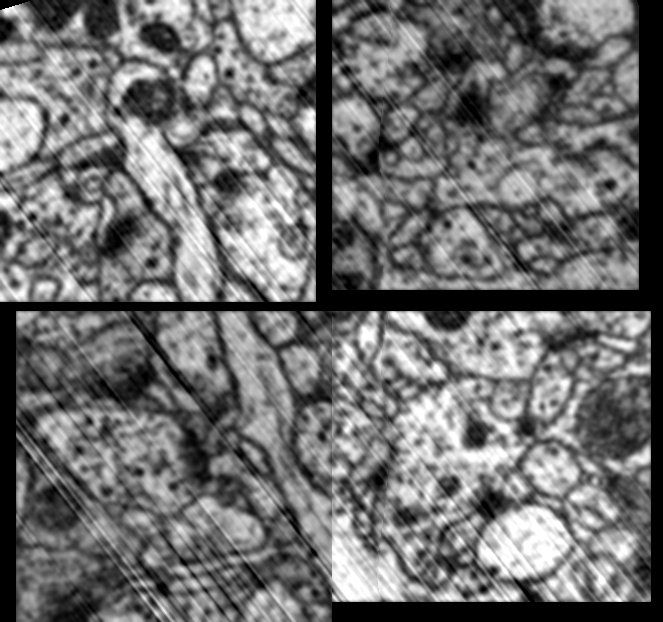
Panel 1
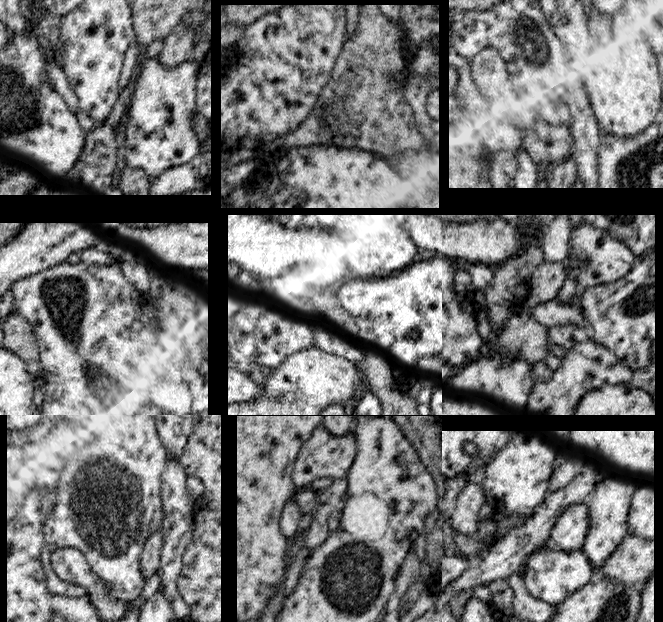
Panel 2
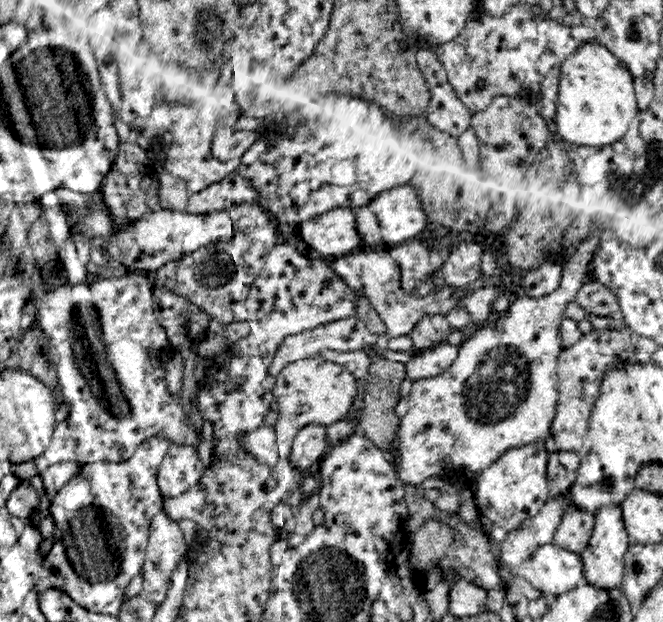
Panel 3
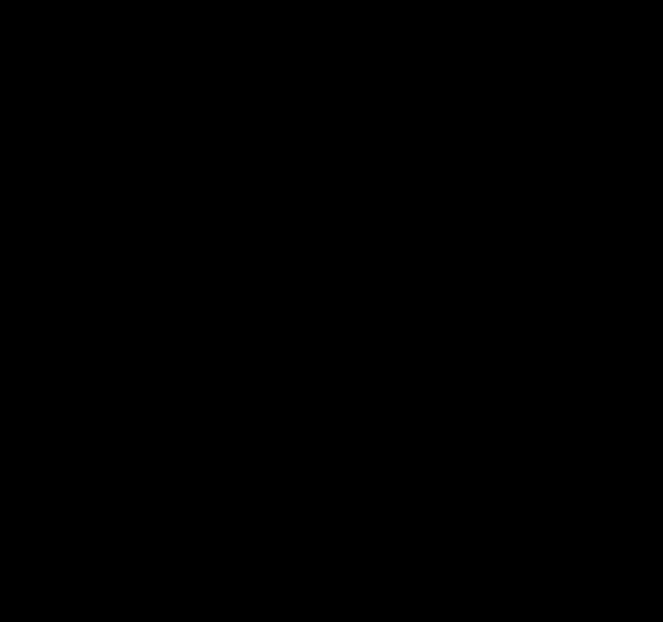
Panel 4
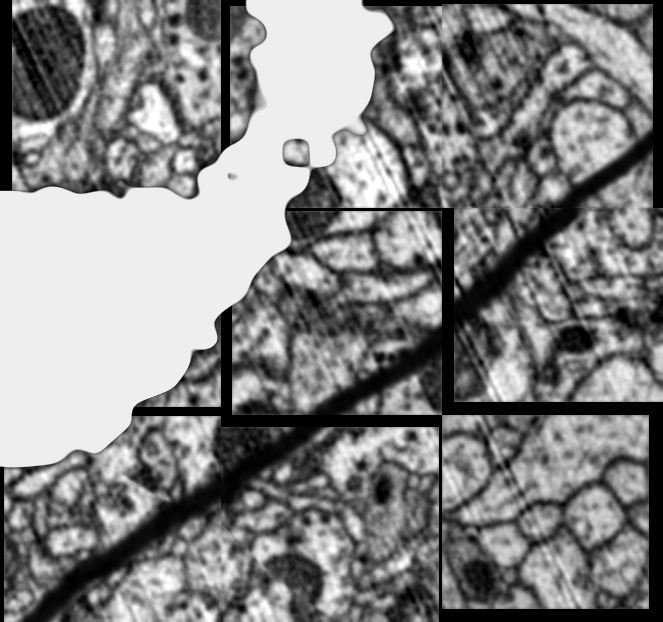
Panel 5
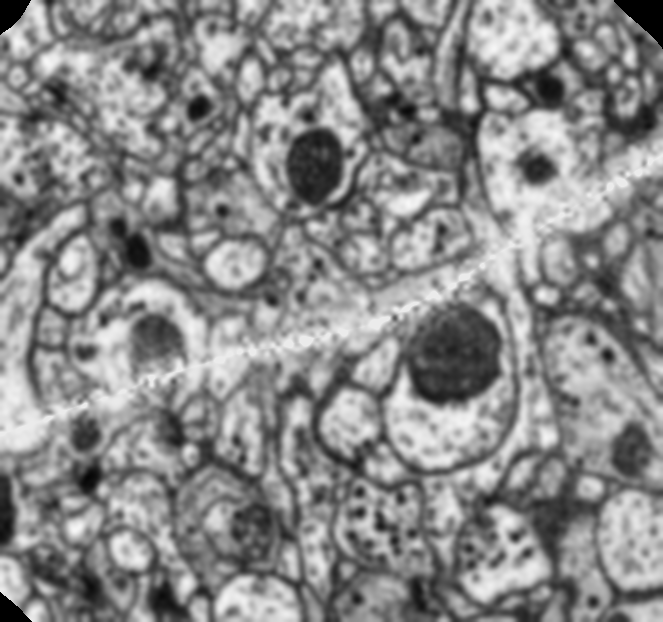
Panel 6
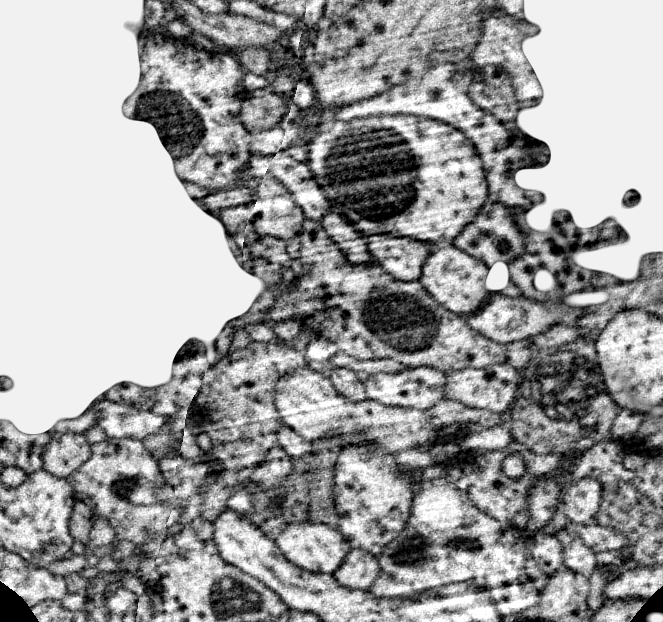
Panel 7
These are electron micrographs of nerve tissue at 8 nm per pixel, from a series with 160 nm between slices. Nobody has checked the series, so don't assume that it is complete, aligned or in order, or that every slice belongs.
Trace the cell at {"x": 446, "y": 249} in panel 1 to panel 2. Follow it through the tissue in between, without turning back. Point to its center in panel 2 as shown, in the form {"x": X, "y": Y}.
{"x": 322, "y": 456}

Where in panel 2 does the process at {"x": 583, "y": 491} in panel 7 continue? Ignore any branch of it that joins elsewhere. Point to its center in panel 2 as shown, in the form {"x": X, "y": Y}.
{"x": 599, "y": 259}

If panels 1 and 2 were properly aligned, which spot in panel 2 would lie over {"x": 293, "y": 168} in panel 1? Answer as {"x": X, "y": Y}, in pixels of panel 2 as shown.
{"x": 465, "y": 368}

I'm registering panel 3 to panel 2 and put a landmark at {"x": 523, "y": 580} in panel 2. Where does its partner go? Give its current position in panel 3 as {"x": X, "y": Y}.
{"x": 525, "y": 575}

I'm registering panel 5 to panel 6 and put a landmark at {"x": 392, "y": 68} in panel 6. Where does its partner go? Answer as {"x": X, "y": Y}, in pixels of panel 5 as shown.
{"x": 119, "y": 454}

